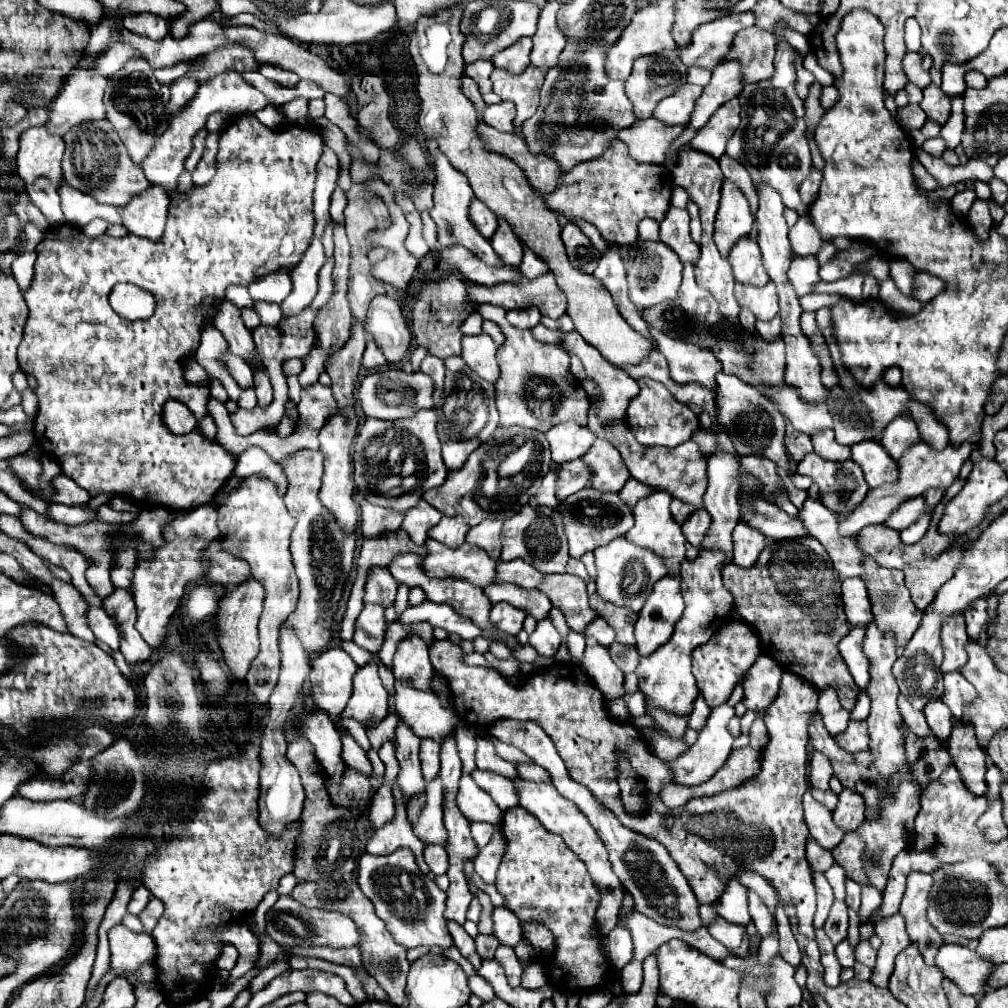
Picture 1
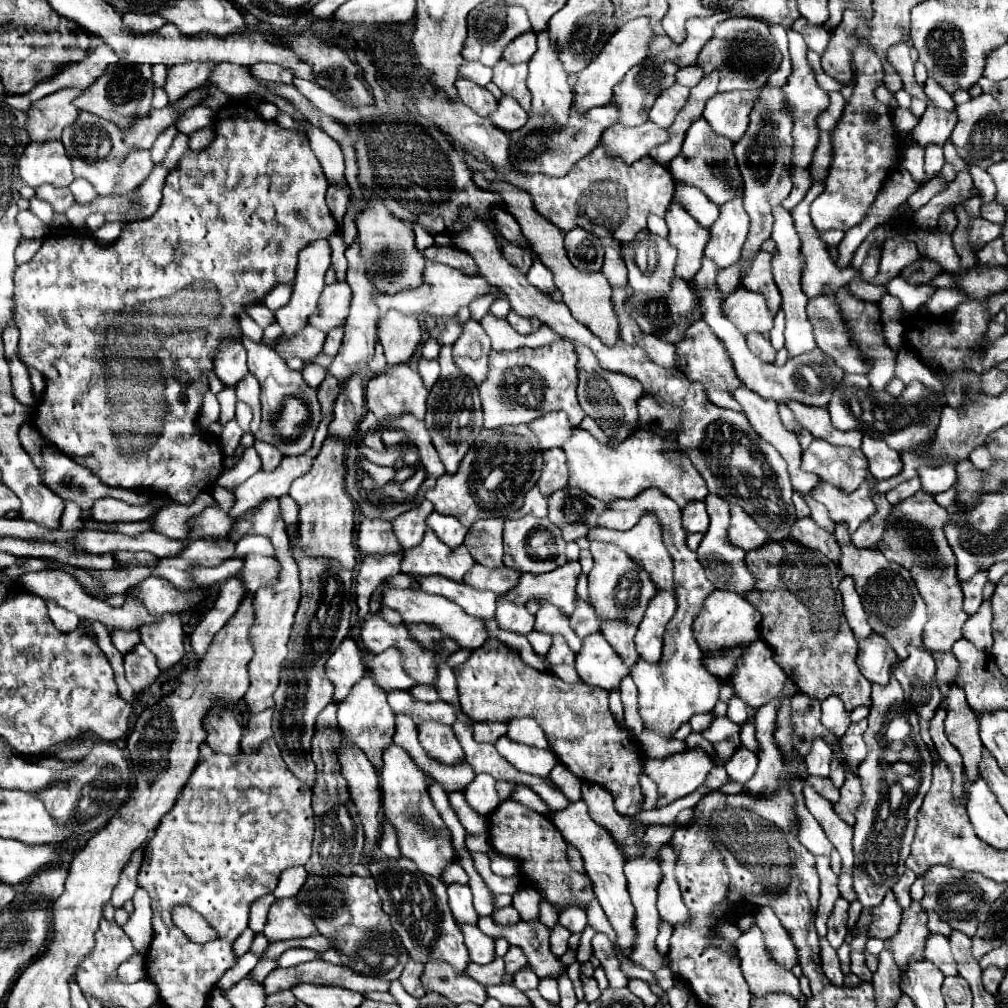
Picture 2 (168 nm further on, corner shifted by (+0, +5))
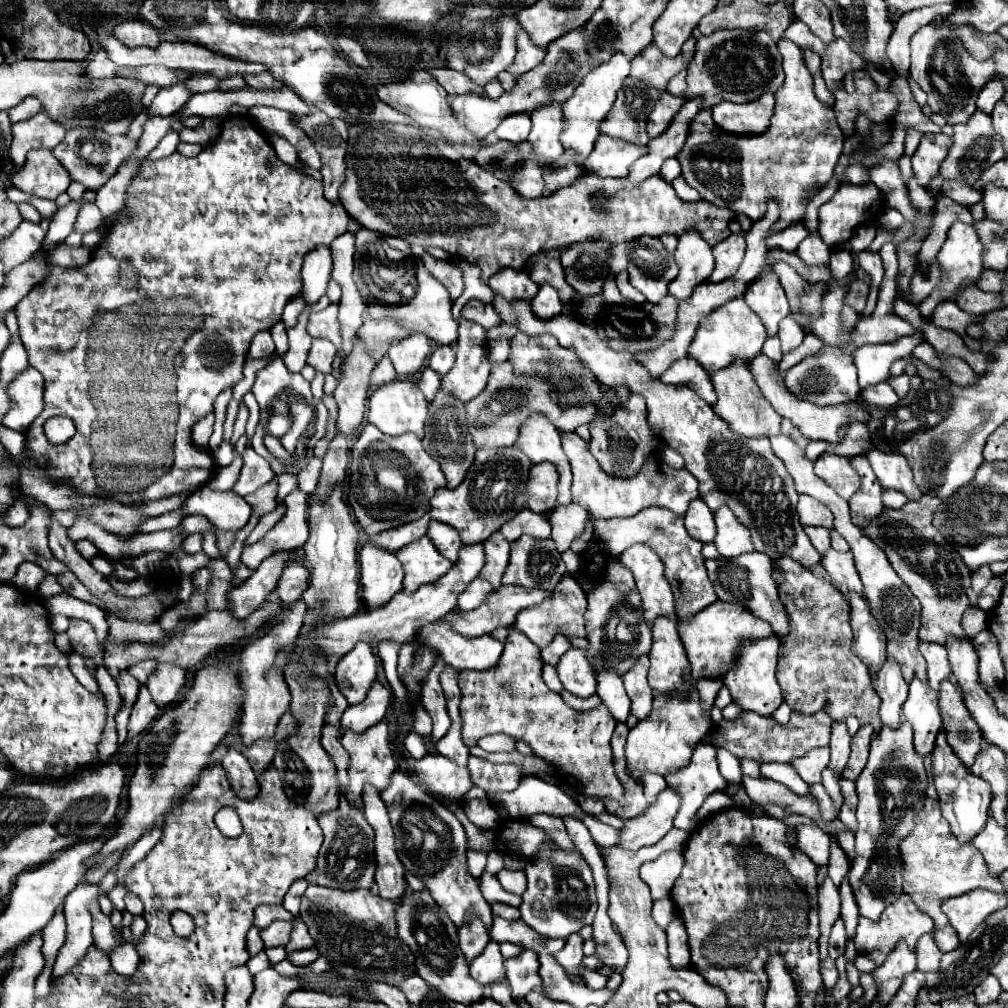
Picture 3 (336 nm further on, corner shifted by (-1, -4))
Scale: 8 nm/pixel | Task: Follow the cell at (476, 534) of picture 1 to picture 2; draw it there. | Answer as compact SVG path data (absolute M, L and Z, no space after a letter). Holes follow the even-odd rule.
M503 518L481 520L469 528L469 532L465 536L465 546L477 564L483 564L489 568L503 566L501 534L503 534Z

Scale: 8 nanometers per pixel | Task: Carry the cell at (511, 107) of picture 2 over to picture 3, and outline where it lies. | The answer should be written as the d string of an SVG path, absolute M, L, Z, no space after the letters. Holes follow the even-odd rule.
M528 113L508 115L508 117L498 125L498 129L494 131L494 135L496 135L498 139L512 141L512 143L526 141L526 139L528 139L528 133L530 133L530 115L528 115Z

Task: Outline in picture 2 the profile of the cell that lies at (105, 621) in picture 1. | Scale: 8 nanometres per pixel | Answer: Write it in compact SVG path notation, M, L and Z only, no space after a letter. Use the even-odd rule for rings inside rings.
M113 630L111 638L113 638L115 648L117 648L119 652L123 652L123 654L129 654L129 652L139 644L139 632L135 632L135 630L133 630L133 632Z

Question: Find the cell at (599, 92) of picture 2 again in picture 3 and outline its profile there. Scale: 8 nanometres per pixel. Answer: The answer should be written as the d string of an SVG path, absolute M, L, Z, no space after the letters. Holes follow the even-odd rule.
M614 53L612 59L602 63L598 69L592 69L582 79L582 83L576 87L574 95L562 105L564 119L566 119L566 129L560 135L560 141L566 149L578 151L582 155L580 159L586 159L590 155L590 151L594 147L594 141L600 135L600 123L610 113L610 109L614 105L614 99L616 99L616 93L624 85L624 79L628 75L630 75L630 59L624 53Z

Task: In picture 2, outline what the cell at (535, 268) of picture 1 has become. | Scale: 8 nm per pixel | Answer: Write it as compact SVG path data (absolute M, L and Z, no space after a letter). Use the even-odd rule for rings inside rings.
M539 260L533 262L533 266L531 266L529 274L527 274L527 282L529 282L531 286L535 286L537 290L541 290L543 294L547 294L547 296L553 296L553 294L557 292L555 284L553 284L551 272L549 272Z

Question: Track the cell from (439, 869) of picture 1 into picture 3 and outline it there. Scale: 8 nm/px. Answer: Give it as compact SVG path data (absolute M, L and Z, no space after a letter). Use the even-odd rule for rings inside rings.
M556 845L544 847L534 859L526 865L526 877L528 877L528 889L522 895L520 915L522 921L526 921L534 931L538 931L544 937L570 937L584 925L592 925L594 913L596 913L596 895L594 895L594 881L592 871L578 855L578 851L562 851Z

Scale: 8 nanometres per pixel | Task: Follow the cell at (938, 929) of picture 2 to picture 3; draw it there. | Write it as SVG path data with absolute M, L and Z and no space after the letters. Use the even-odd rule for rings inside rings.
M938 799L924 801L924 807L916 817L916 827L900 845L900 857L904 863L904 893L914 899L922 913L932 917L936 929L942 929L948 924L948 918L940 910L940 905L946 899L964 895L972 889L1004 893L1000 877L990 875L980 851L972 843L960 843L952 835L948 821L940 813Z

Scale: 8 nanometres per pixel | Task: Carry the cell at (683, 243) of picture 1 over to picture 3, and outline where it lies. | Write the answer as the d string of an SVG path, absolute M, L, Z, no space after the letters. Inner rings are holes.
M686 231L682 237L678 237L674 259L680 267L680 273L670 283L668 291L678 299L686 299L696 285L704 283L710 277L714 269L712 247L702 239L698 231Z

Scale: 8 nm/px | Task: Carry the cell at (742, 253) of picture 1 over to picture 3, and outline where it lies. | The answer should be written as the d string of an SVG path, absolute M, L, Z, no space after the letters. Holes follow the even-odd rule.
M774 271L762 275L746 287L744 299L748 307L762 319L768 335L776 335L778 323L790 313L788 299Z

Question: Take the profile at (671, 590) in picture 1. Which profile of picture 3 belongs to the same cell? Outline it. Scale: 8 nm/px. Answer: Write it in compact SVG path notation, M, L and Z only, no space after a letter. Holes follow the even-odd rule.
M658 617L652 625L652 649L648 683L652 689L666 693L682 685L682 673L690 669L684 645L678 637L676 623L668 617Z

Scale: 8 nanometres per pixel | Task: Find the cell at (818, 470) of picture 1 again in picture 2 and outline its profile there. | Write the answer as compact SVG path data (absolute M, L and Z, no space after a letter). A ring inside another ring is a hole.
M813 440L803 452L801 468L817 474L823 482L829 482L845 492L853 492L865 480L867 462L861 450L833 446L825 440Z

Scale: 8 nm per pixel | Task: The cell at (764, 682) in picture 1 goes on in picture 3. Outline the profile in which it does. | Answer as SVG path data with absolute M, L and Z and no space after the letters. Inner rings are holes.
M770 635L766 639L752 641L744 647L744 651L738 657L738 663L722 677L724 685L730 689L732 699L744 709L744 711L754 711L762 717L770 717L774 709L780 707L782 699L782 689L778 687L776 681L776 659L778 659L778 649L780 641L776 635Z

